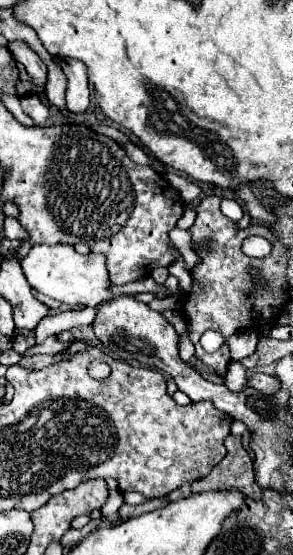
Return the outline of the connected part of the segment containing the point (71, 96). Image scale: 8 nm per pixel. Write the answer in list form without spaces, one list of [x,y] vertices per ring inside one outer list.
[[[62,59],[60,65],[62,65],[62,71],[68,79],[68,87],[66,87],[66,105],[68,105],[68,109],[72,113],[86,113],[90,89],[88,89],[88,77],[86,77],[84,63]]]

